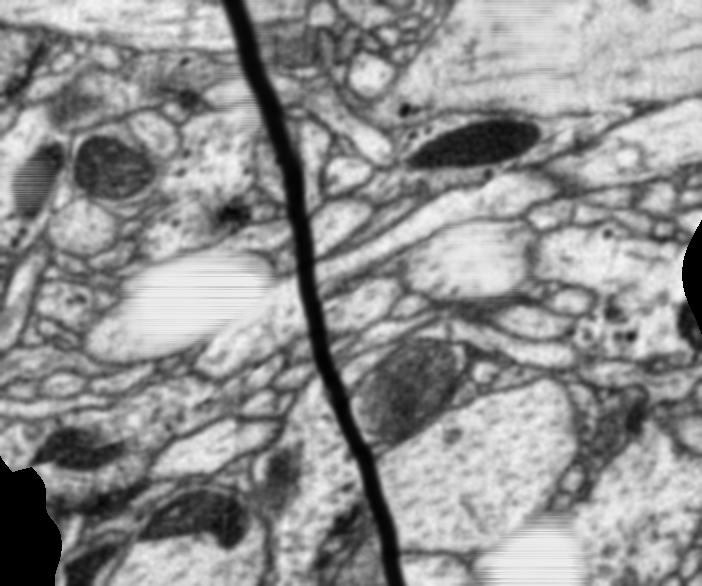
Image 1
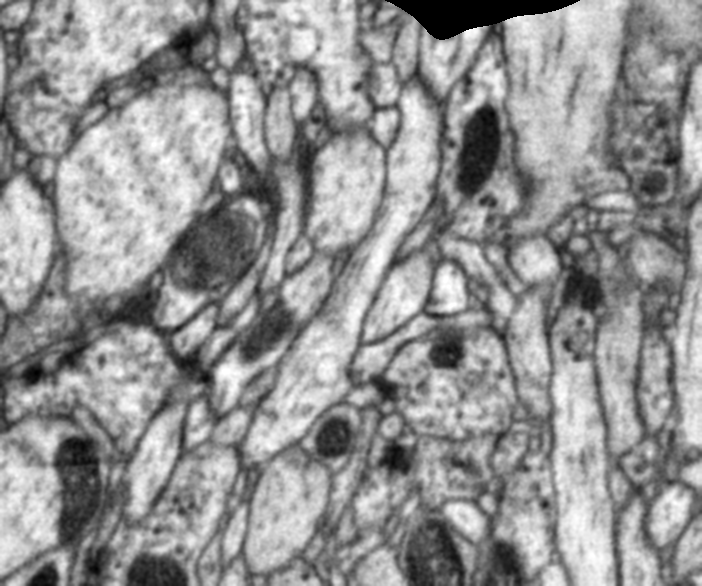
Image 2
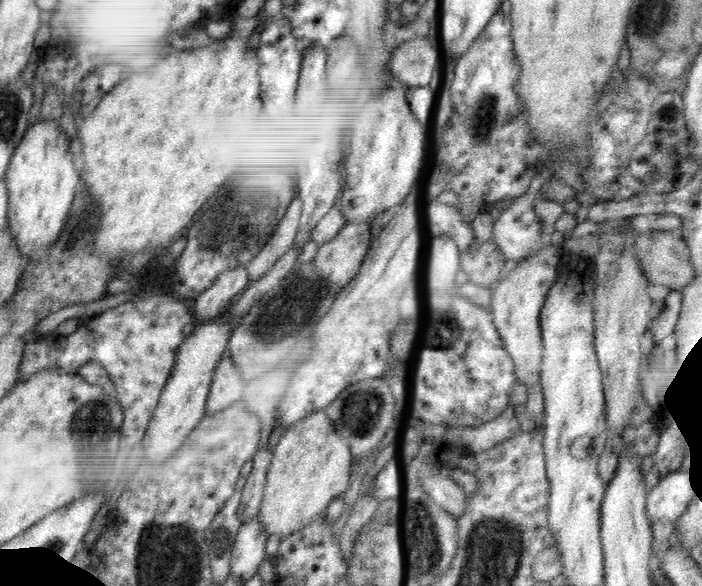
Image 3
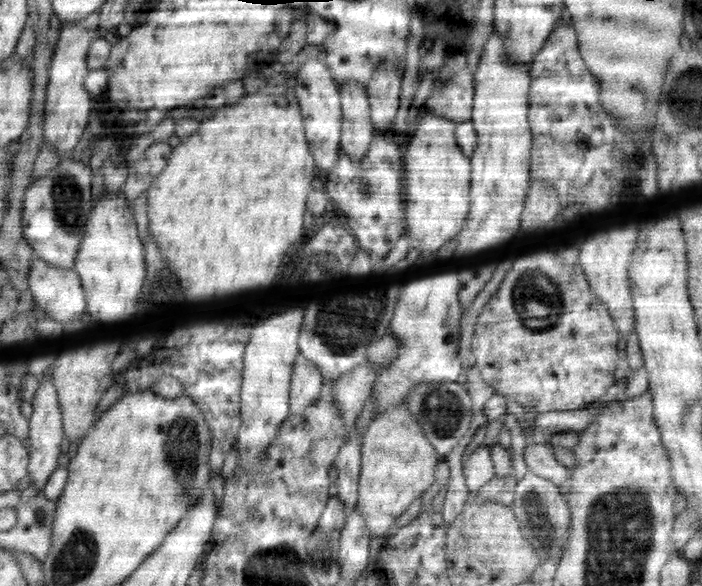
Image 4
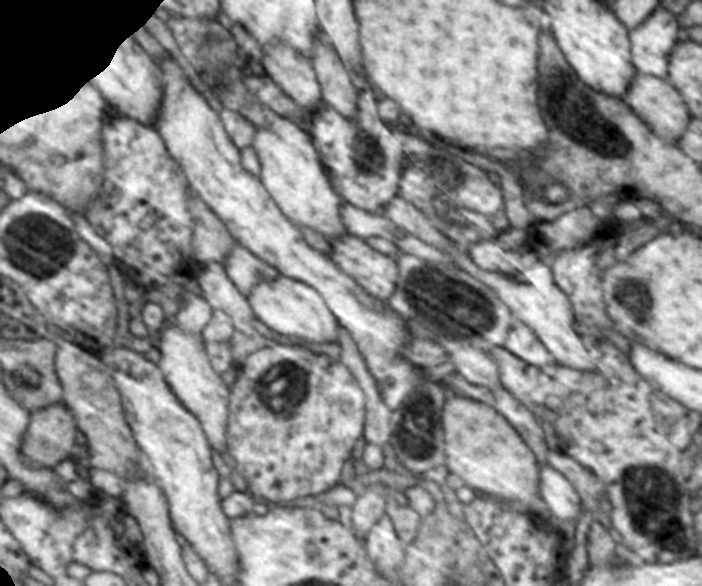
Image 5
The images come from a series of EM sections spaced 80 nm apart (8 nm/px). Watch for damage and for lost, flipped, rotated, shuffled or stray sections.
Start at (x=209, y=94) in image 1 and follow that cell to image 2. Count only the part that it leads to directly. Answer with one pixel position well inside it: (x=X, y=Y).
(x=511, y=447)

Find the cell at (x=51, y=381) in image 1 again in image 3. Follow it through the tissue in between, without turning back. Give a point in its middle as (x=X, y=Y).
(x=248, y=552)

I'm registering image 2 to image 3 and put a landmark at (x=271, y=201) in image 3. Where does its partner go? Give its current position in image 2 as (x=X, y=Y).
(x=244, y=226)

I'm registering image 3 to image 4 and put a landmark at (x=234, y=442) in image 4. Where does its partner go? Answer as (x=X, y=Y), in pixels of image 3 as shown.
(x=149, y=423)

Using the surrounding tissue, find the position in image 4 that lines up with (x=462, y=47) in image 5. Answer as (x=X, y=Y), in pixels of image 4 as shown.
(x=220, y=179)

